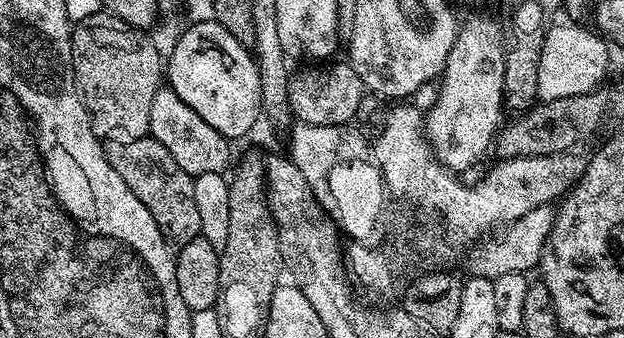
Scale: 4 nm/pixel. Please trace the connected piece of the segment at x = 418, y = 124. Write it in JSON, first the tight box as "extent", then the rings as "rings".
{"extent":[374,102,587,225],"rings":[[[406,102],[397,106],[399,108],[387,114],[382,133],[374,140],[376,164],[385,164],[381,173],[389,173],[389,180],[397,192],[426,199],[443,196],[447,201],[454,200],[453,207],[458,207],[459,213],[470,212],[471,218],[482,224],[513,225],[524,214],[561,201],[586,173],[587,157],[577,156],[574,150],[551,156],[512,156],[499,159],[499,164],[469,192],[462,188],[458,181],[461,179],[443,170],[434,159],[426,139],[423,113]]]}

